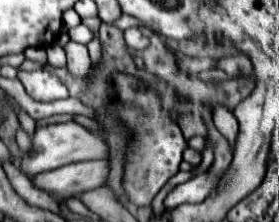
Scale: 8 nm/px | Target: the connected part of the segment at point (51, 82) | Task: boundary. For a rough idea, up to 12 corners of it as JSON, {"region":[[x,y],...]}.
{"region":[[48,70],[18,72],[28,96],[40,102],[68,98]]}

